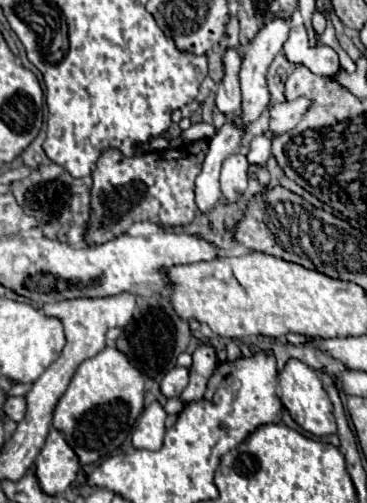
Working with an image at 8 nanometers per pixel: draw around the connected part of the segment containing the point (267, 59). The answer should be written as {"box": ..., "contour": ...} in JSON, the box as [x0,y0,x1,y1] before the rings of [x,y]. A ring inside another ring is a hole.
{"box":[239,17,289,125],"contour":[[[275,17],[271,23],[267,23],[255,39],[249,43],[241,71],[239,71],[239,83],[241,83],[241,93],[243,93],[243,107],[245,107],[245,125],[255,121],[267,107],[269,107],[269,91],[267,91],[267,81],[265,73],[273,61],[273,57],[283,49],[285,41],[289,37],[289,19]]]}

